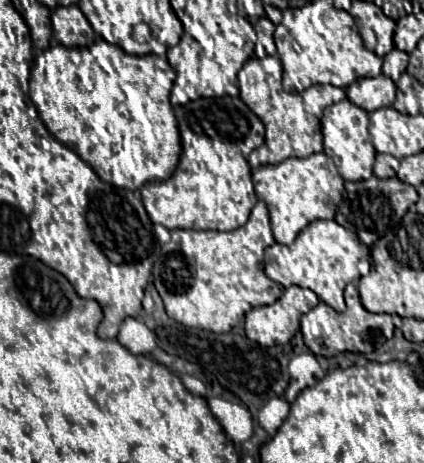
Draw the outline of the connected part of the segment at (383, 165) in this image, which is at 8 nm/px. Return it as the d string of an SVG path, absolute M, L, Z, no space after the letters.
M377 153L377 159L375 159L375 167L373 167L373 173L377 177L395 177L397 175L397 169L399 169L399 161L393 157L393 155L383 155L383 153Z

